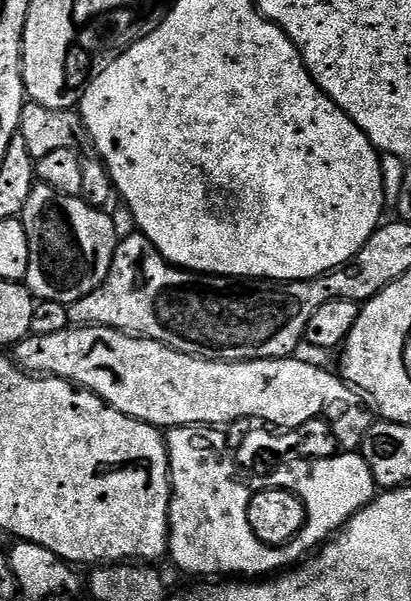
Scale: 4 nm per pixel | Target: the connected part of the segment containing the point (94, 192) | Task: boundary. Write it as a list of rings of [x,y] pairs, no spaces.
[[[26,103],[22,107],[22,118],[18,127],[24,143],[28,143],[28,151],[36,159],[48,155],[48,151],[56,151],[57,149],[76,151],[76,155],[80,159],[80,171],[84,173],[82,197],[89,205],[106,207],[110,201],[110,193],[112,197],[110,175],[106,172],[106,164],[94,149],[94,144],[90,142],[90,136],[86,133],[82,122],[81,112],[75,111],[73,108],[53,109],[52,107]]]

